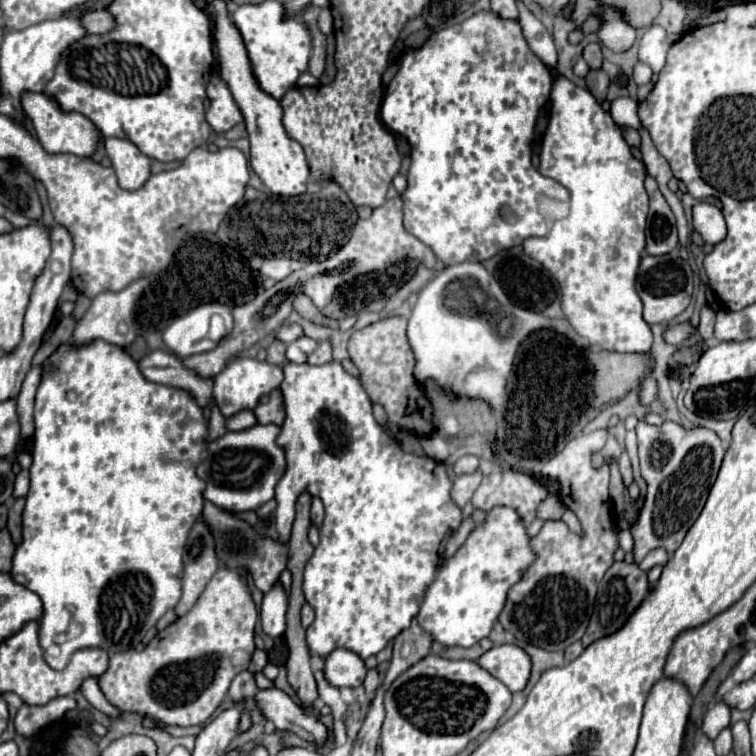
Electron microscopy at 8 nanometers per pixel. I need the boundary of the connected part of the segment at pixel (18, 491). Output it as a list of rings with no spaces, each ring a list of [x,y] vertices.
[[[20,471],[20,473],[16,475],[12,495],[14,495],[14,497],[24,497],[26,493],[28,493],[28,471]]]

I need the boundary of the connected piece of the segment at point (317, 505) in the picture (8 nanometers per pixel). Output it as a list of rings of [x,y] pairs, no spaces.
[[[318,497],[312,499],[312,509],[310,509],[310,517],[312,517],[312,525],[320,527],[322,521],[324,521],[324,507],[322,507],[322,501]]]

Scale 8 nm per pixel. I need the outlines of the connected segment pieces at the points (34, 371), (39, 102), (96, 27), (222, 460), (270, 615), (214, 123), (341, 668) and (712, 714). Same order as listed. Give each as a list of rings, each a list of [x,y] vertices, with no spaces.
[[[40,365],[32,367],[22,383],[22,389],[16,397],[18,401],[18,417],[22,417],[22,437],[30,437],[32,435],[32,405],[34,405],[34,395],[38,389],[38,381],[40,381]]]
[[[24,93],[22,107],[24,107],[24,113],[30,117],[30,121],[38,133],[40,145],[48,153],[52,153],[52,155],[72,153],[78,157],[92,157],[98,151],[102,137],[100,137],[100,131],[96,129],[96,125],[88,117],[84,117],[80,113],[62,113],[58,109],[58,105],[42,93]]]
[[[107,8],[90,10],[80,17],[80,21],[88,33],[106,33],[114,27],[114,21]]]
[[[254,425],[246,431],[228,431],[216,441],[208,443],[208,457],[198,465],[198,477],[206,483],[204,499],[216,507],[232,513],[256,511],[270,499],[274,499],[274,487],[284,475],[286,459],[276,445],[280,427]]]
[[[274,583],[274,587],[264,595],[260,607],[262,631],[272,639],[282,637],[286,629],[286,609],[288,609],[288,593],[282,583]]]
[[[212,75],[212,81],[208,85],[208,97],[210,97],[210,107],[206,111],[206,121],[210,123],[212,131],[224,135],[242,121],[242,113],[228,85],[216,75]]]
[[[336,649],[330,657],[324,659],[326,679],[334,687],[360,687],[366,677],[364,661],[348,649]]]
[[[718,701],[714,703],[714,707],[708,709],[706,717],[704,717],[704,725],[702,725],[702,731],[710,737],[710,739],[716,739],[716,735],[726,729],[730,725],[730,705],[724,703],[724,701]]]

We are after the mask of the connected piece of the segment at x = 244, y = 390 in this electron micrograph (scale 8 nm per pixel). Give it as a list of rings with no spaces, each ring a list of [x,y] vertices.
[[[238,357],[230,361],[216,377],[214,377],[214,403],[218,405],[220,413],[228,419],[240,411],[252,411],[262,395],[270,395],[282,383],[282,367],[270,365],[266,361]]]

